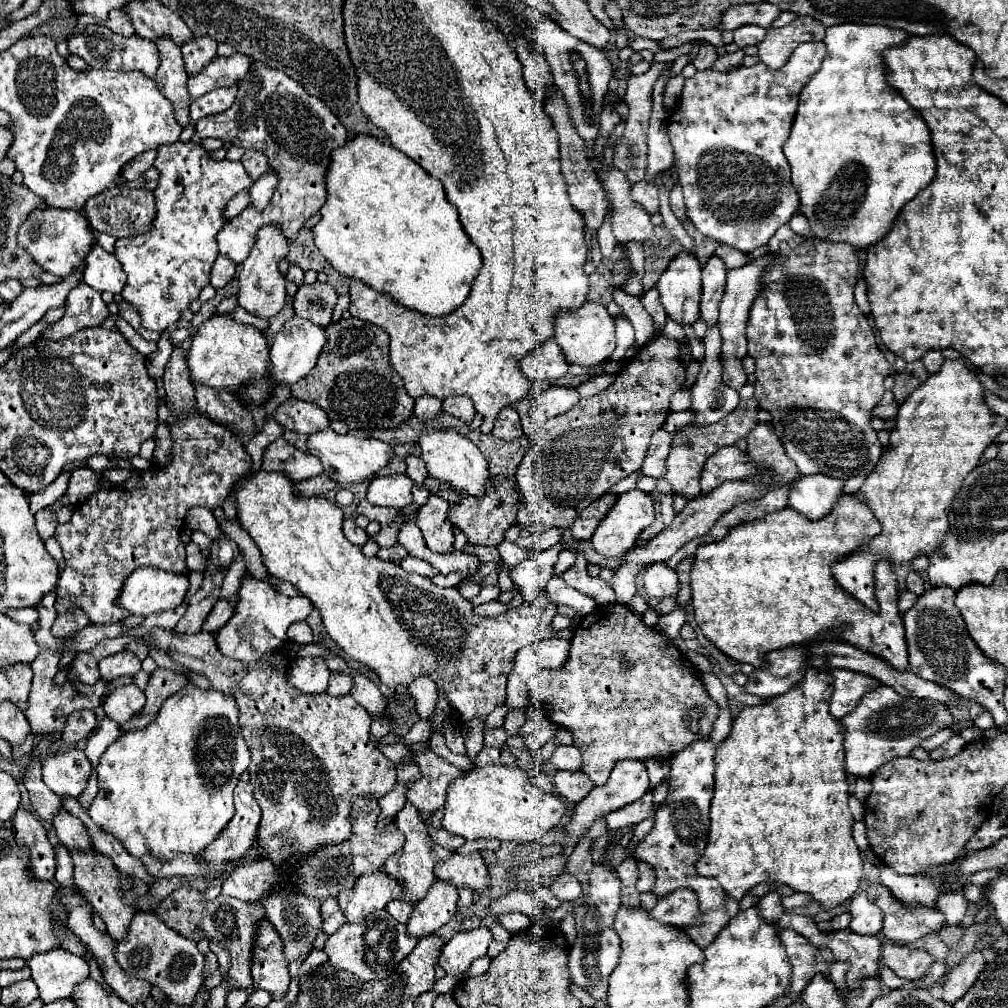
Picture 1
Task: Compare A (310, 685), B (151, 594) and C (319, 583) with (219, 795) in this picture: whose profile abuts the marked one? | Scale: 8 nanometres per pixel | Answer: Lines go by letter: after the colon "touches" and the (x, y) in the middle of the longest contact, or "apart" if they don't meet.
A: apart
B: apart
C: apart

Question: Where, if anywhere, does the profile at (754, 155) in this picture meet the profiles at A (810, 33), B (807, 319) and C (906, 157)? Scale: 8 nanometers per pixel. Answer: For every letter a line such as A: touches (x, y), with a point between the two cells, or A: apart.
A: touches (790, 55)
B: touches (775, 231)
C: touches (792, 126)

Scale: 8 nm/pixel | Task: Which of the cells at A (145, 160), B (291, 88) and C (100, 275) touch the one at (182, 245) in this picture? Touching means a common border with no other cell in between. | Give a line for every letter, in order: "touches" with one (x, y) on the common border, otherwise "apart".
A: touches (155, 157)
B: touches (216, 234)
C: touches (122, 269)

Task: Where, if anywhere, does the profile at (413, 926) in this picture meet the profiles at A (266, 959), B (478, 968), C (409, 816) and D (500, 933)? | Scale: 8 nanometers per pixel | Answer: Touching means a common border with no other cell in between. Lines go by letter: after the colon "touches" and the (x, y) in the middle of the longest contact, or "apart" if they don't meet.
A: apart
B: apart
C: touches (426, 892)
D: apart

